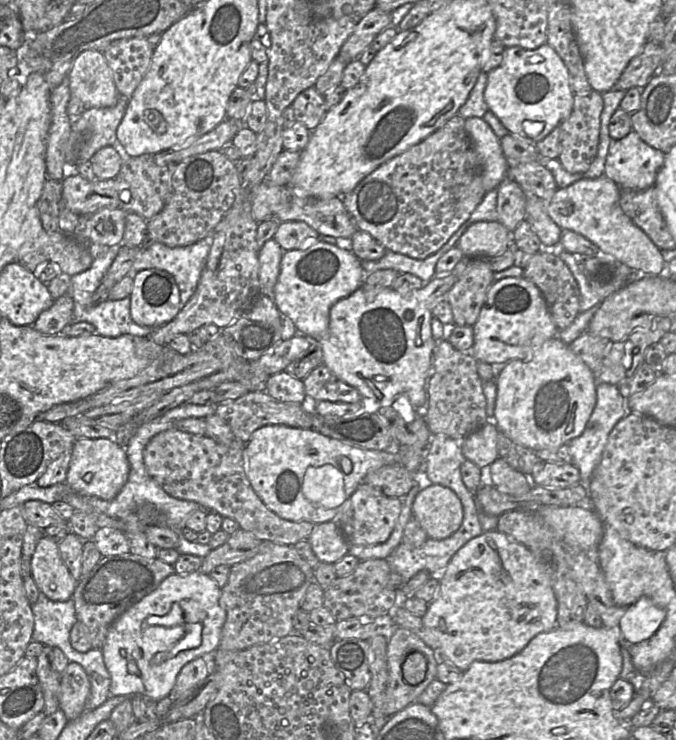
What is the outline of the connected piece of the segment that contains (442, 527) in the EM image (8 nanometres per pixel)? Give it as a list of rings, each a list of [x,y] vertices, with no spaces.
[[[424,483],[413,501],[412,514],[429,538],[442,540],[459,529],[464,510],[454,491],[439,484]]]

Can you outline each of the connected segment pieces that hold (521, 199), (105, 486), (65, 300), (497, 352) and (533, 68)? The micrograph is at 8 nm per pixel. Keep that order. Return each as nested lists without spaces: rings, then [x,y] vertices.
[[[505,177],[496,189],[498,221],[510,232],[513,232],[525,218],[525,193],[510,177]]]
[[[81,438],[76,440],[72,448],[66,483],[73,491],[83,496],[112,500],[127,482],[129,471],[126,450],[113,438]]]
[[[69,293],[54,300],[52,306],[37,317],[32,327],[46,335],[60,334],[72,321],[73,299]]]
[[[524,277],[494,281],[472,327],[474,344],[471,355],[477,362],[490,365],[513,360],[529,361],[536,349],[559,333],[540,290]]]
[[[547,43],[534,50],[507,47],[502,63],[487,72],[484,100],[509,134],[537,143],[565,121],[574,104],[574,92],[563,60]]]

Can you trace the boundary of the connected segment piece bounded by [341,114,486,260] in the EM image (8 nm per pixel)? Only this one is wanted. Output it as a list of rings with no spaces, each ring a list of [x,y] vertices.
[[[456,114],[452,118],[450,118],[441,128],[431,133],[425,139],[411,146],[403,153],[381,164],[372,173],[367,175],[355,187],[353,191],[342,196],[341,200],[346,210],[353,218],[358,230],[371,235],[377,242],[384,246],[386,250],[391,250],[395,253],[422,260],[437,252],[458,230],[458,228],[469,219],[477,205],[482,200],[485,193],[486,191],[484,190],[484,187],[482,185],[480,172],[479,169],[477,169],[476,151],[474,150],[473,145],[465,130],[465,119]]]

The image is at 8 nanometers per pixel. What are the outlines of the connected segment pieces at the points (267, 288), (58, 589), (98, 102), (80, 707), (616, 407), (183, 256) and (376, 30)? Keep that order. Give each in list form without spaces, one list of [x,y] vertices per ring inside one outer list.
[[[273,239],[268,240],[259,250],[259,281],[261,294],[272,298],[280,273],[280,263],[285,251]]]
[[[44,534],[31,559],[31,575],[37,587],[52,601],[72,598],[77,581],[70,574],[59,552],[59,543]]]
[[[81,52],[68,78],[71,96],[80,99],[86,109],[107,108],[117,104],[120,94],[103,52]]]
[[[69,662],[61,675],[59,709],[68,721],[84,713],[90,694],[90,680],[85,669],[77,662]]]
[[[604,382],[597,383],[596,394],[596,405],[583,433],[567,443],[573,460],[572,464],[575,465],[580,472],[581,478],[579,484],[587,484],[587,489],[588,482],[601,460],[611,431],[619,420],[621,420],[627,413],[632,412],[627,406],[627,399],[621,395],[617,385]]]
[[[200,240],[192,245],[171,248],[155,242],[149,248],[138,248],[130,274],[145,269],[159,269],[174,278],[180,295],[180,310],[195,293],[206,266],[211,240]]]
[[[374,7],[357,24],[354,31],[342,45],[339,58],[351,62],[371,45],[373,39],[385,28],[391,26],[391,13]]]

